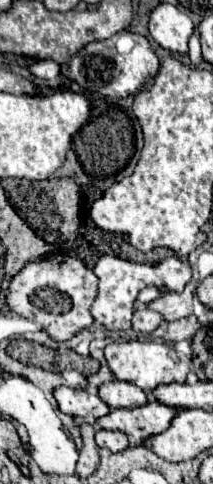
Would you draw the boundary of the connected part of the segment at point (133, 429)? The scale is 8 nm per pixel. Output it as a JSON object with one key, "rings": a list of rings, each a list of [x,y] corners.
{"rings":[[[147,402],[141,408],[111,410],[107,416],[95,422],[105,430],[119,430],[127,434],[131,442],[143,442],[147,436],[167,430],[175,414],[175,408],[163,406],[159,402]]]}

